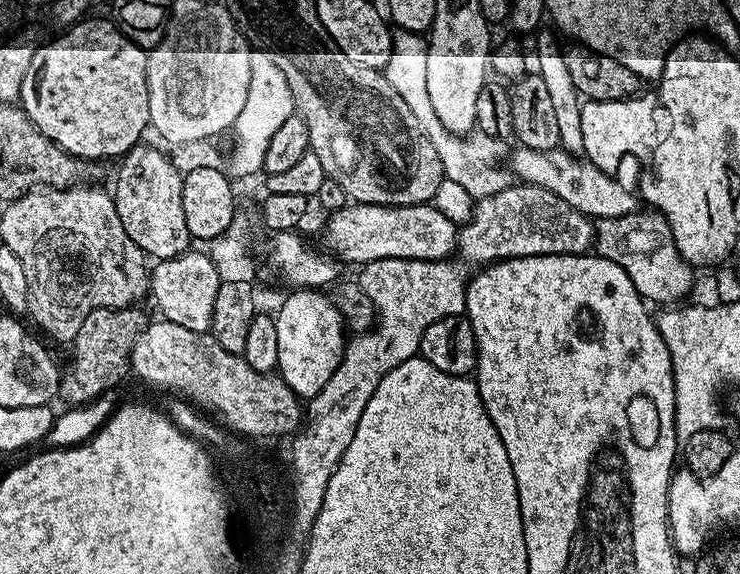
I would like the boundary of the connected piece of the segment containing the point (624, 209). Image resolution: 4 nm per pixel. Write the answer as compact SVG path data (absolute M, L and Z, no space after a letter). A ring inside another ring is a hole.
M523 146L511 149L510 172L517 181L525 184L533 184L536 187L544 187L550 194L566 202L574 210L578 210L591 218L600 221L608 218L618 218L620 215L628 215L637 211L638 196L632 192L613 173L604 172L598 166L594 166L586 158L565 152L561 147L554 150L530 150ZM637 200L637 204L636 204Z

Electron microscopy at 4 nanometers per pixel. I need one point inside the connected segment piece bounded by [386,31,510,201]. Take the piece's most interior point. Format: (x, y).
(473, 161)

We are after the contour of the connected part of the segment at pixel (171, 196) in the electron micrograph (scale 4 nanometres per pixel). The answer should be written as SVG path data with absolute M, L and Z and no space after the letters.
M147 142L125 152L119 164L114 199L118 218L122 218L122 226L126 226L126 234L130 234L145 257L153 261L169 260L189 251L193 238L190 230L186 230L186 213L182 210L184 178L181 169L172 165L166 153L151 148Z

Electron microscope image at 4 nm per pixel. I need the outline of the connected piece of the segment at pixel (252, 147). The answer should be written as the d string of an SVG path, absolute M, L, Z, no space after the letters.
M253 50L250 54L250 90L246 90L246 106L242 106L242 114L238 114L234 125L236 132L236 149L228 160L226 172L229 177L252 176L264 166L264 151L270 146L270 138L278 131L278 126L286 122L286 118L294 115L290 86L284 83L282 70L274 66L274 58L264 52Z

